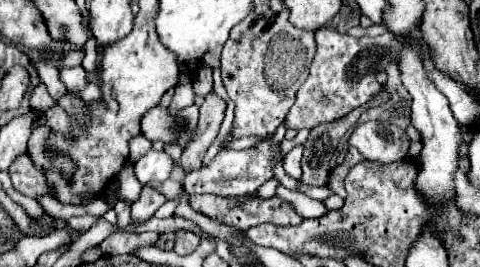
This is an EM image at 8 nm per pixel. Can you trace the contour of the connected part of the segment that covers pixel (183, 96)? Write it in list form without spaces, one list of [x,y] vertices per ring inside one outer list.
[[[180,84],[174,92],[174,98],[172,98],[172,104],[170,104],[170,112],[178,112],[186,106],[194,104],[194,90],[190,84]]]

